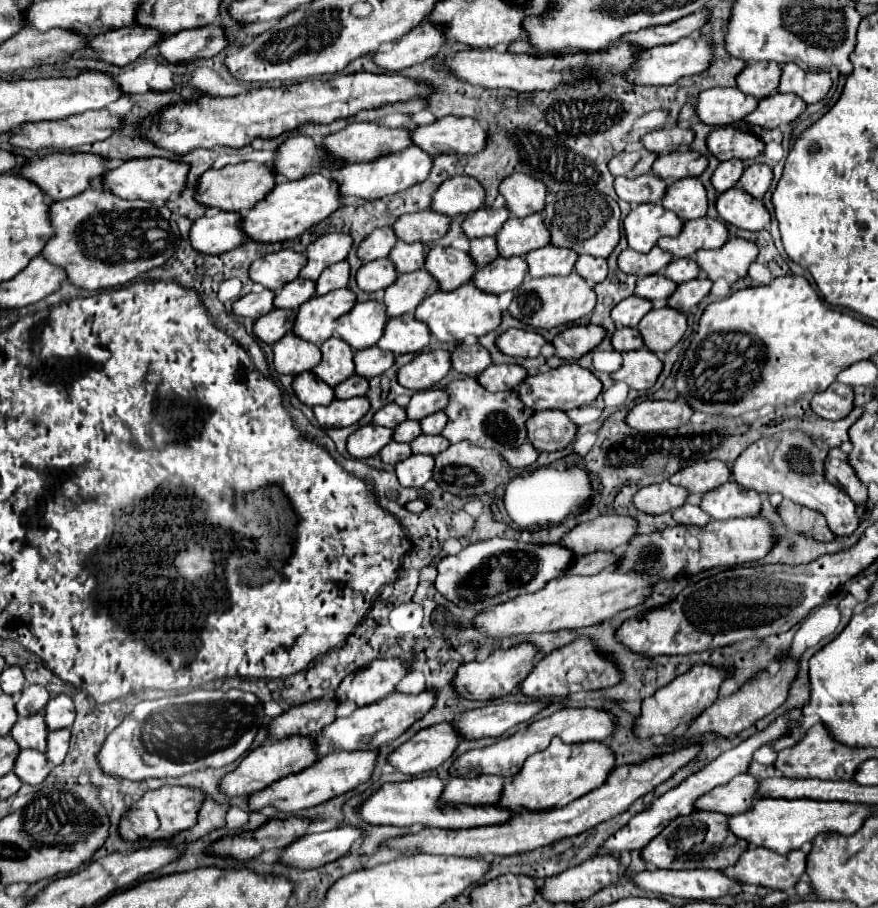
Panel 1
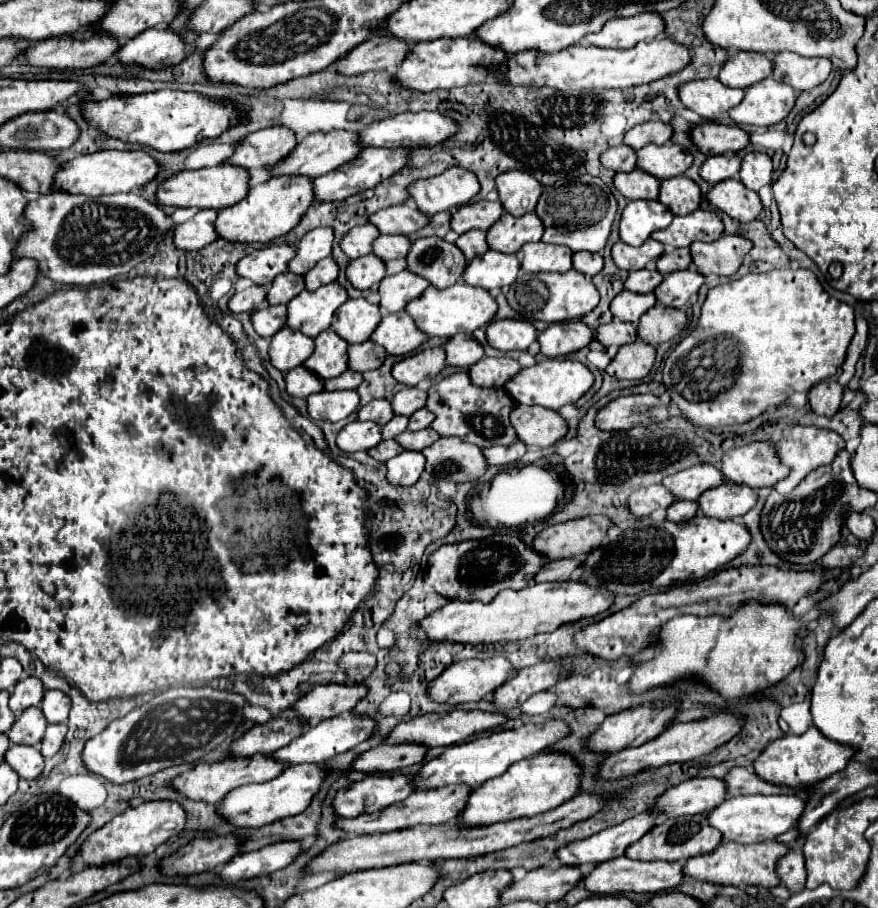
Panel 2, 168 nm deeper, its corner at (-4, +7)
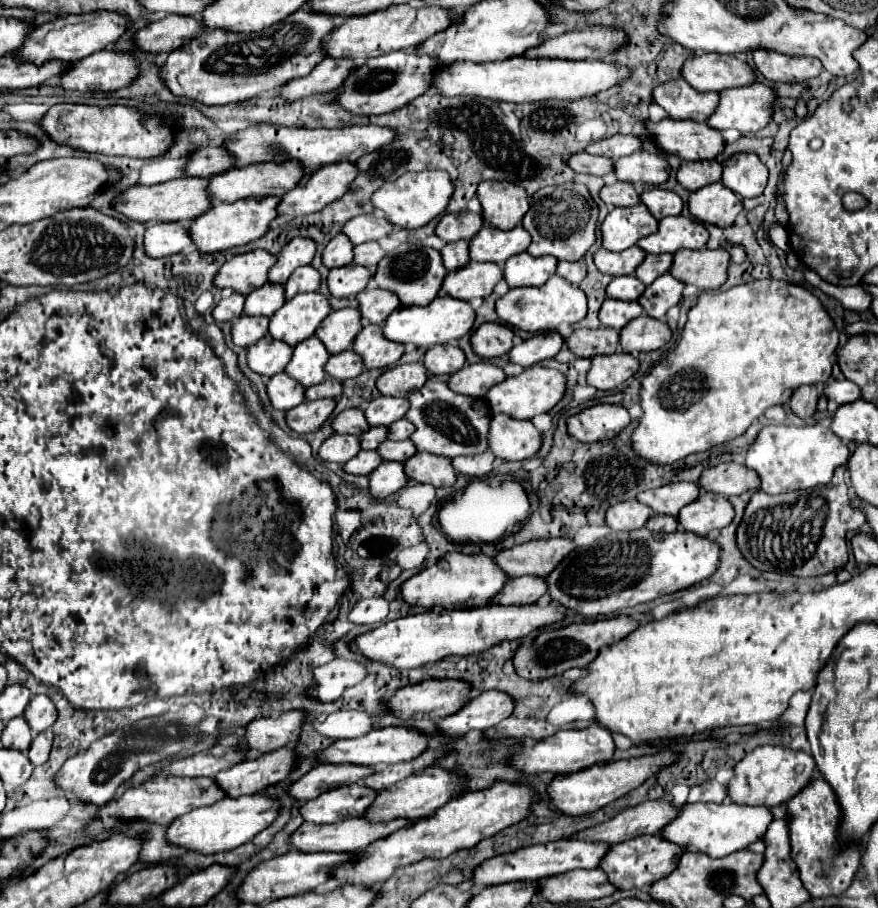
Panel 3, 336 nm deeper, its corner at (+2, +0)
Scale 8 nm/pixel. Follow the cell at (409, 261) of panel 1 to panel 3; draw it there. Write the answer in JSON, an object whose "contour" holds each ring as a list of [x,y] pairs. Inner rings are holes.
{"contour":[[[377,241],[355,245],[353,253],[355,253],[355,259],[353,261],[359,263],[359,265],[363,265],[363,267],[375,267],[387,255]]]}

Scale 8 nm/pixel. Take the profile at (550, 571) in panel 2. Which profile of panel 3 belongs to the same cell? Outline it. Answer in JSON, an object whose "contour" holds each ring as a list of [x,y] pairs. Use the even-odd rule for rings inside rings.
{"contour":[[[523,575],[521,579],[511,579],[493,601],[505,605],[531,605],[545,593],[545,579],[537,579],[537,575]]]}

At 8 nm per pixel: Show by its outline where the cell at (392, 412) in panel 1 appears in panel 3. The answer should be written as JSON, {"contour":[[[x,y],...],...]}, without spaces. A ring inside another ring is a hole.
{"contour":[[[345,409],[333,419],[335,433],[349,433],[349,435],[363,435],[369,431],[369,423],[361,409]]]}

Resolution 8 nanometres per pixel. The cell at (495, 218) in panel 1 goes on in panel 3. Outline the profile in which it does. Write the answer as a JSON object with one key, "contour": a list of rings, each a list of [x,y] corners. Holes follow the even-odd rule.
{"contour":[[[459,211],[459,213],[447,213],[441,217],[435,233],[451,243],[451,241],[459,241],[459,239],[473,239],[473,235],[477,235],[477,231],[481,231],[483,227],[483,215],[481,213],[471,213],[471,211]]]}

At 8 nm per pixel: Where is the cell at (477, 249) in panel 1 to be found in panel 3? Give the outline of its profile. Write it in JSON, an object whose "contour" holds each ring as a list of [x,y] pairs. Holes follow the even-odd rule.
{"contour":[[[457,241],[457,243],[447,243],[441,251],[443,255],[443,265],[449,271],[465,267],[469,263],[469,241]]]}

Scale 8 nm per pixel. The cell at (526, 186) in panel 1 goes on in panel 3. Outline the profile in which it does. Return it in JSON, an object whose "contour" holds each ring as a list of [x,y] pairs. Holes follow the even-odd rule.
{"contour":[[[483,181],[479,183],[477,195],[483,205],[485,223],[501,227],[503,231],[519,225],[529,209],[529,195],[525,189],[509,181]]]}

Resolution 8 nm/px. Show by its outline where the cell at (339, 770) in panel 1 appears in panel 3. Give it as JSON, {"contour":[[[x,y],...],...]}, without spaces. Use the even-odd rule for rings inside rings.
{"contour":[[[265,793],[241,795],[237,799],[225,797],[213,805],[193,809],[191,813],[175,819],[167,831],[167,839],[175,845],[195,849],[201,853],[229,851],[229,849],[235,849],[235,847],[251,841],[257,833],[267,829],[279,817],[279,811],[281,811],[281,801],[273,799]]]}

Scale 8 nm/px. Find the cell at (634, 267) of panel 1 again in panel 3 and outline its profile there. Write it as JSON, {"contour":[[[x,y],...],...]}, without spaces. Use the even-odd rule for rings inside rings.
{"contour":[[[633,245],[621,253],[611,253],[607,249],[599,249],[593,255],[593,261],[599,267],[599,271],[605,271],[613,277],[635,275],[635,269],[643,263],[643,259],[645,259],[645,251],[641,251],[641,247],[637,247],[637,245]]]}

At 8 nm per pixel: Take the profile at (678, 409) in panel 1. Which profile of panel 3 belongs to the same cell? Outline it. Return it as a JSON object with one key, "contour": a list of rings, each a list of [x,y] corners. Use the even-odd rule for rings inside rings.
{"contour":[[[595,405],[567,421],[569,435],[579,441],[607,441],[631,423],[631,415],[623,405]]]}

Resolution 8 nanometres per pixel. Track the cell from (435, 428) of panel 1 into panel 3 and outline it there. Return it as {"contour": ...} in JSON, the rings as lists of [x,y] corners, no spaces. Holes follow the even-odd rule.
{"contour":[[[399,419],[393,425],[389,425],[389,439],[393,439],[393,441],[409,439],[411,433],[413,433],[413,423],[409,423],[407,419]]]}

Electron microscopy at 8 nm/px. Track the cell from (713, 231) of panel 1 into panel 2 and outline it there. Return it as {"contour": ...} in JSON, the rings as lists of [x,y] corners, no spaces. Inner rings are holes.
{"contour":[[[695,210],[687,216],[675,216],[671,226],[653,232],[651,238],[665,246],[681,248],[681,246],[689,246],[695,240],[713,242],[721,234],[723,234],[723,222],[717,212]]]}

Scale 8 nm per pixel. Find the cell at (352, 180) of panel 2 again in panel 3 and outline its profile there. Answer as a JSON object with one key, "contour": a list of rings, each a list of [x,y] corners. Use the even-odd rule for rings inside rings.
{"contour":[[[349,161],[321,165],[317,171],[307,173],[303,181],[283,195],[277,211],[279,215],[303,217],[321,211],[325,205],[341,199],[349,191],[349,183],[357,179],[357,165]]]}

